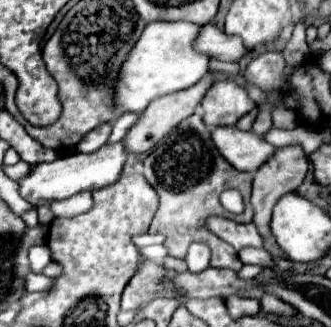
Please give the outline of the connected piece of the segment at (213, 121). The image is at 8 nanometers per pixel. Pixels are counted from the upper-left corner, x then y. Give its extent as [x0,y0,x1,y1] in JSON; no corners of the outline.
[201,79,253,127]

